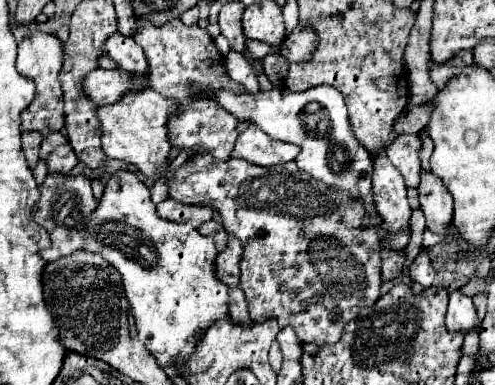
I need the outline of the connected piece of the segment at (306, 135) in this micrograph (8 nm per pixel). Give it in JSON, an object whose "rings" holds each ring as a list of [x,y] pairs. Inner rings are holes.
{"rings":[[[320,85],[306,89],[302,93],[292,93],[288,89],[272,89],[270,93],[258,93],[252,97],[250,93],[234,95],[228,91],[220,91],[216,95],[218,103],[238,117],[238,121],[252,121],[260,129],[264,129],[270,137],[286,143],[298,145],[300,157],[296,157],[296,165],[300,171],[308,173],[312,179],[322,181],[326,187],[336,191],[346,191],[354,201],[362,201],[366,217],[362,219],[362,227],[376,229],[382,243],[388,241],[388,231],[382,225],[382,217],[376,211],[374,205],[374,193],[372,193],[372,159],[370,153],[360,145],[360,141],[354,137],[354,131],[348,123],[348,113],[344,105],[342,93],[338,89]],[[316,103],[316,113],[310,113],[310,107]],[[332,147],[332,161],[328,161],[328,153]]]}

